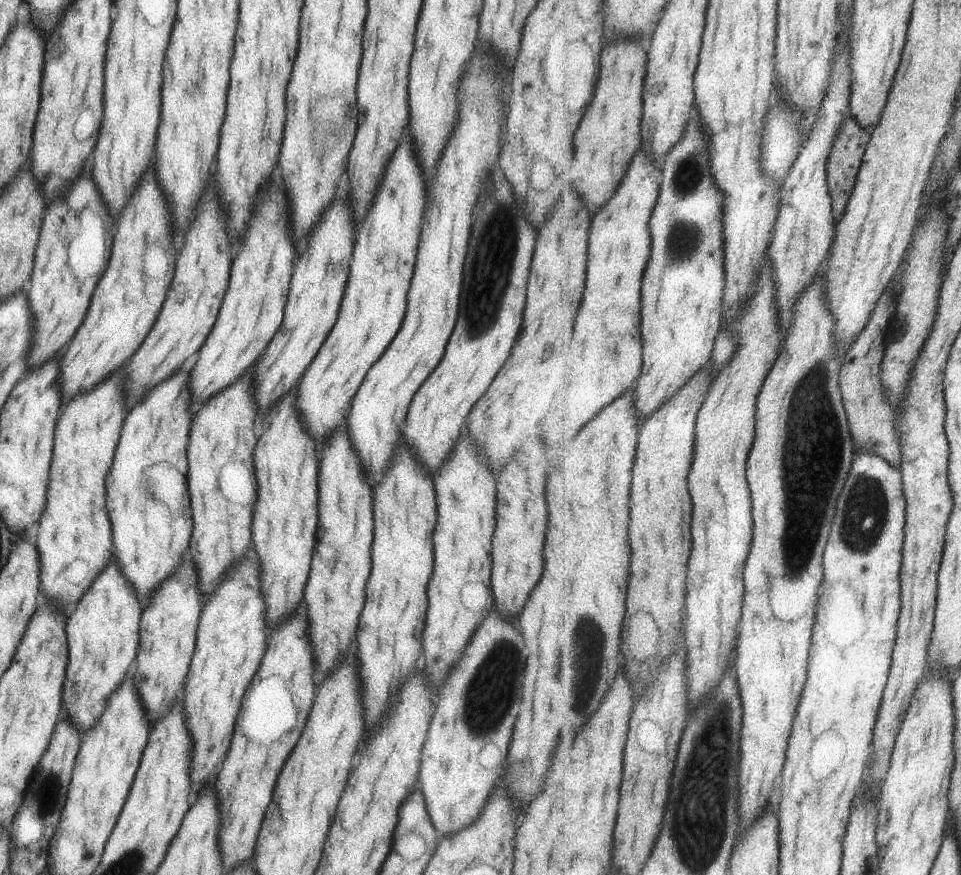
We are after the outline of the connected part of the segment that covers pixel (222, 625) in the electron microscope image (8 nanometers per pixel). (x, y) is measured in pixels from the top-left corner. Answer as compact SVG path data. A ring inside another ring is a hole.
M252 548L231 564L219 586L202 602L195 632L195 647L183 685L183 716L191 734L192 790L213 783L231 739L241 700L259 667L266 646L265 602L261 596L261 564Z

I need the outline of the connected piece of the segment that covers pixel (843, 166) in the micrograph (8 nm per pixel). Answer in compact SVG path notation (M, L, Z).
M852 116L839 129L828 162L828 185L836 222L843 218L850 204L871 135L871 130L864 129Z

